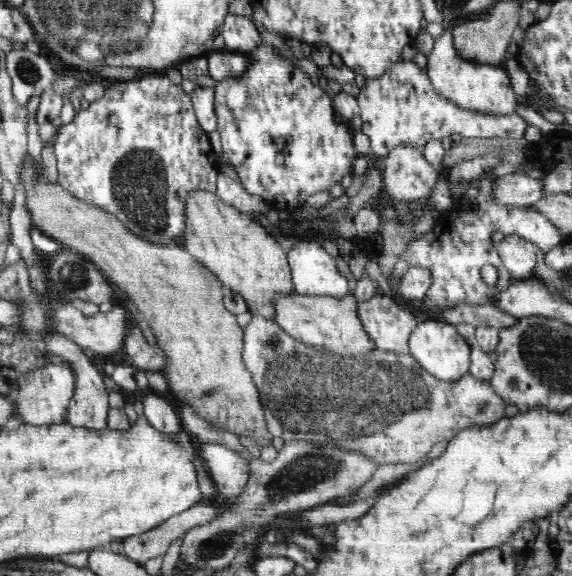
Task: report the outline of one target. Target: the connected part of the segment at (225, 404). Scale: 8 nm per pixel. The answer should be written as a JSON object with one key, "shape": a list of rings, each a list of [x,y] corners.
{"shape":[[[26,154],[23,158],[21,184],[34,228],[52,237],[61,247],[68,247],[85,255],[104,276],[112,276],[109,282],[116,282],[118,289],[126,290],[134,306],[148,322],[159,350],[166,356],[164,373],[170,378],[169,388],[180,400],[188,402],[186,406],[189,410],[220,431],[250,436],[260,448],[270,446],[273,434],[267,429],[261,396],[242,356],[244,329],[238,325],[236,315],[226,310],[223,301],[226,290],[223,290],[222,283],[182,244],[155,246],[154,243],[146,242],[146,239],[138,238],[138,235],[130,234],[110,213],[74,198],[59,183],[50,183],[46,179],[46,173],[40,170],[44,170],[42,159],[32,163],[30,154]]]}

